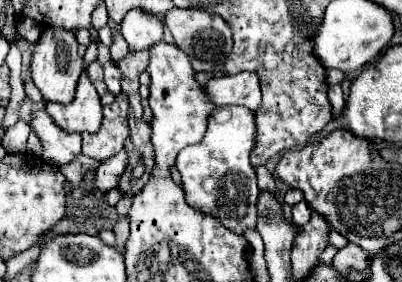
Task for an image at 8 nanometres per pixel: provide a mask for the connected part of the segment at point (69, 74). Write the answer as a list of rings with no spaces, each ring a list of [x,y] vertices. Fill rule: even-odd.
[[[46,27],[40,37],[40,43],[32,53],[32,79],[34,79],[34,85],[40,89],[42,97],[46,101],[56,101],[60,105],[72,103],[76,95],[78,79],[84,73],[84,69],[86,69],[84,59],[78,55],[76,35],[72,31]]]

